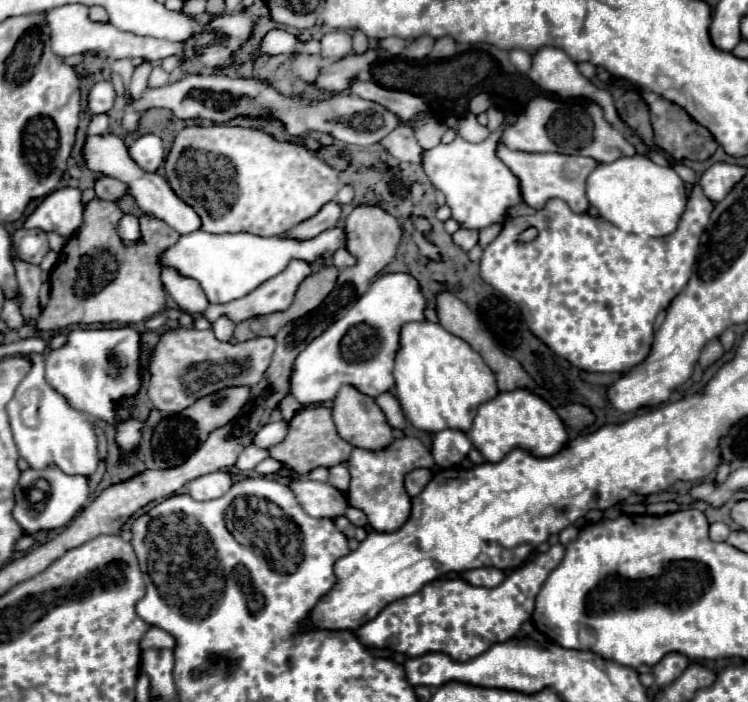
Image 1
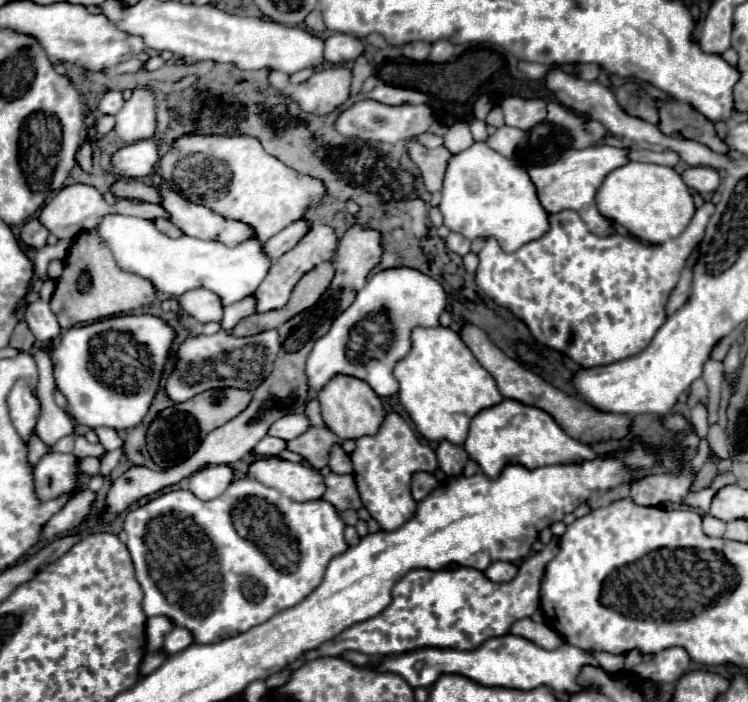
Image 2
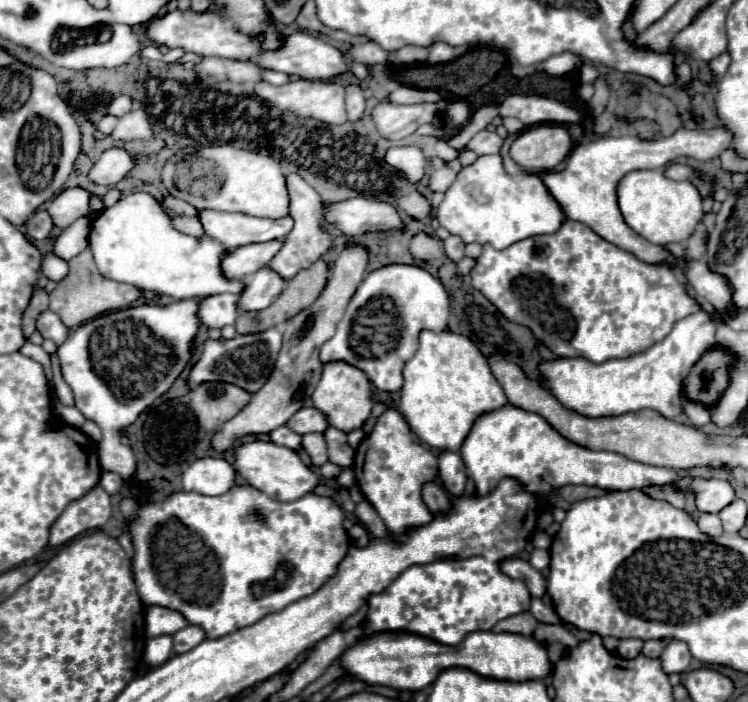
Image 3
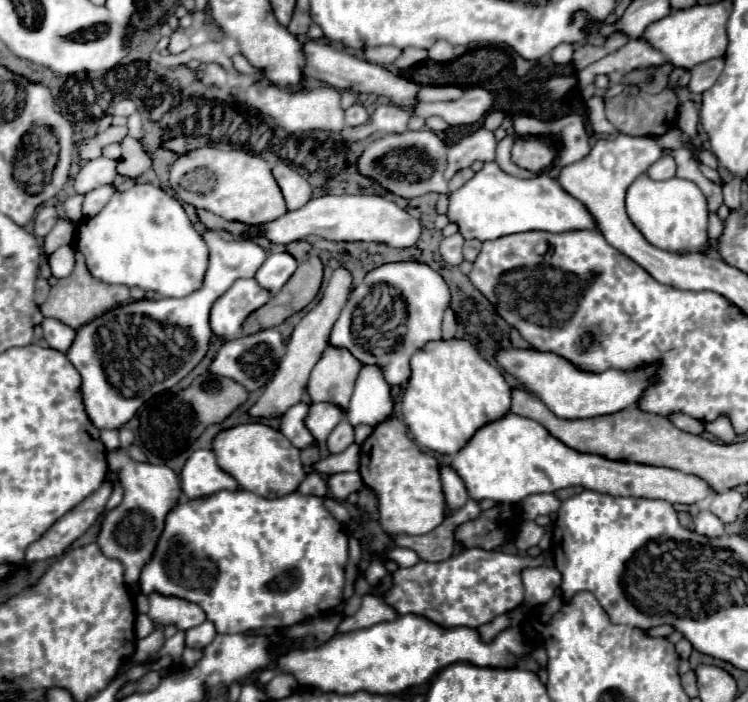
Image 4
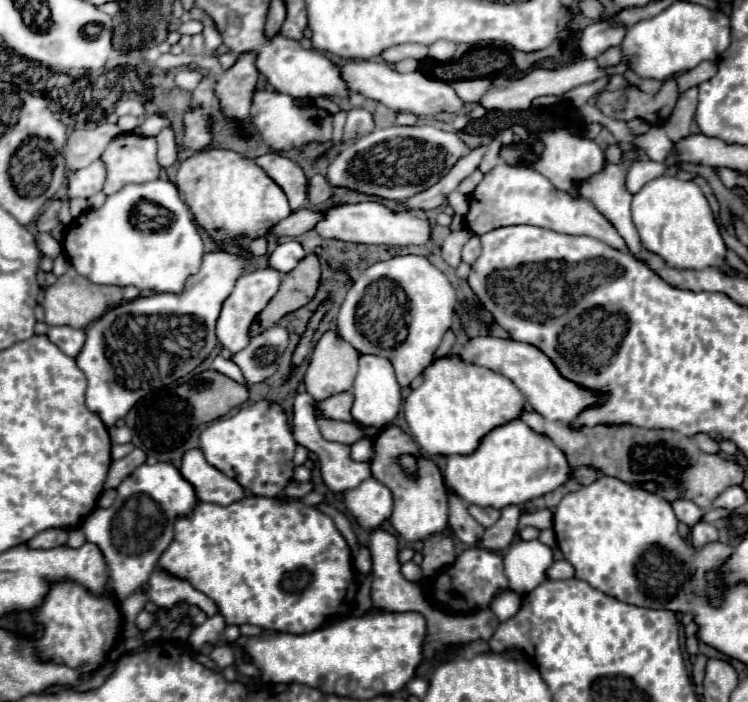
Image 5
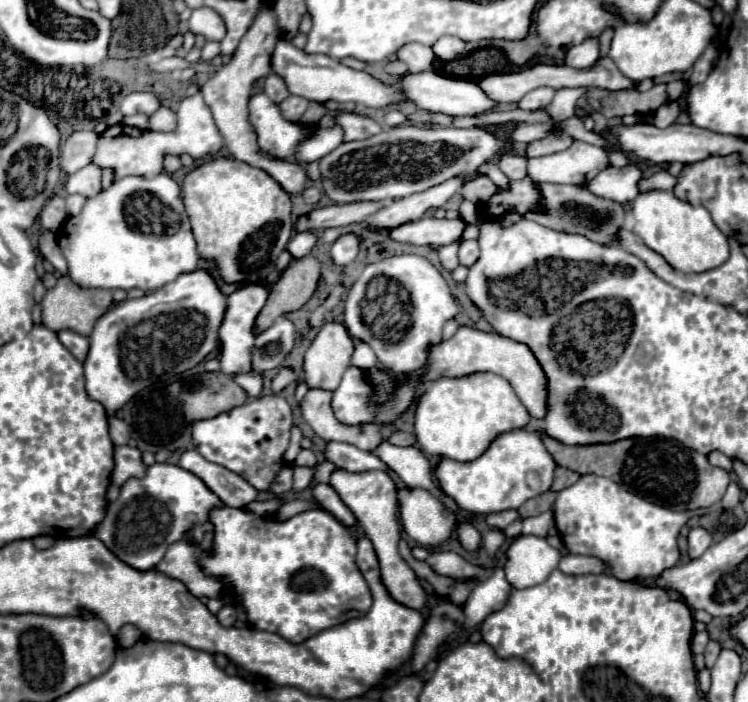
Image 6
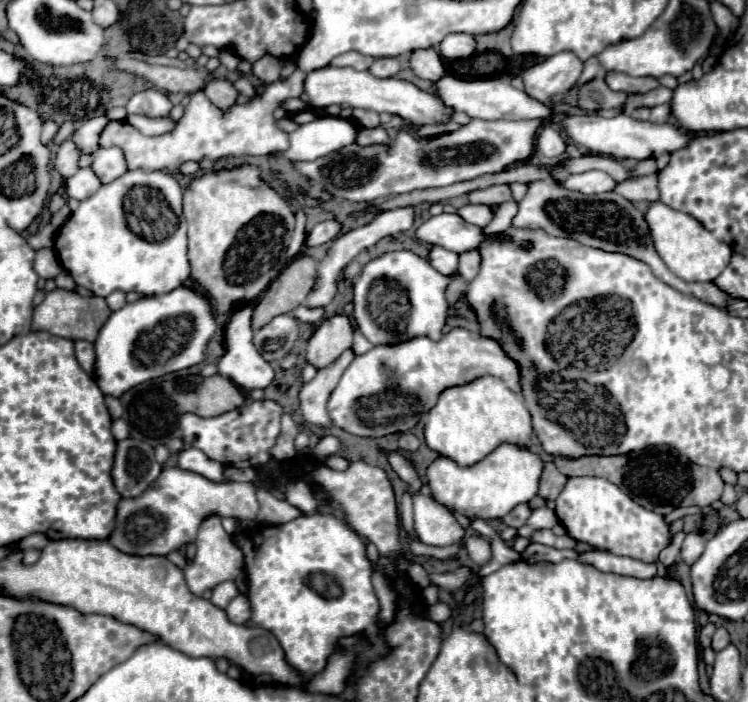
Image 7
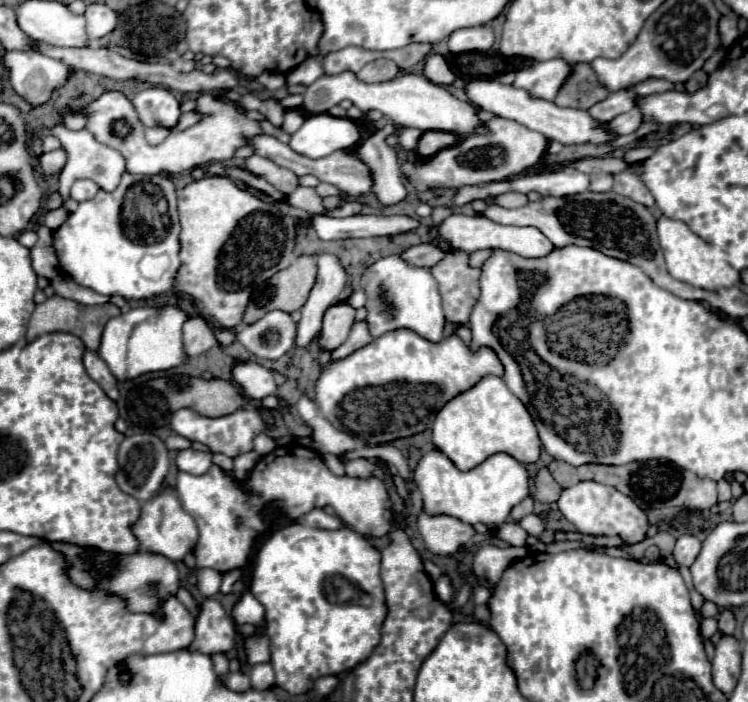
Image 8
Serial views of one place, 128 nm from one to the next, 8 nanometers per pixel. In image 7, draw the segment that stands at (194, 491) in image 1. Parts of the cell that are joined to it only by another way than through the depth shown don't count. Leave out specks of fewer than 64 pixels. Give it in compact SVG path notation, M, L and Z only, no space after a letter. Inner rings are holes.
M186 448L186 450L178 452L178 468L188 470L188 472L196 472L212 482L230 482L224 476L224 466L220 462L214 462L212 458L208 458L198 448ZM258 490L258 498L260 498L260 514L258 514L258 524L266 524L266 526L278 526L278 524L286 524L298 516L302 516L304 512L292 504L288 504L286 500L276 498L274 494L270 494L268 490Z

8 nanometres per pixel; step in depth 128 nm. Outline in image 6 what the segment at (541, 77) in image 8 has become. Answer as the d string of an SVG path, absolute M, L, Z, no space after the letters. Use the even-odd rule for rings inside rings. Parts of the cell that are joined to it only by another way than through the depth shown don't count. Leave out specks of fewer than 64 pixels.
M592 38L592 40L586 40L574 48L570 48L566 52L566 58L564 58L564 64L570 66L570 68L590 68L592 64L596 64L598 60L598 40Z

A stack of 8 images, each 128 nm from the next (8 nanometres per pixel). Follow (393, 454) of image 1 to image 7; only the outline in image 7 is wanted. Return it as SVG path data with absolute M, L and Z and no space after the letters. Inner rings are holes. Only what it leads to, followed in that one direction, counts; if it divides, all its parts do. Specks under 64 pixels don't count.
M412 432L402 434L400 440L398 440L398 444L400 444L400 448L404 448L404 450L408 450L408 452L414 452L414 450L420 448L420 440L418 440ZM414 494L414 530L420 542L430 546L450 546L464 538L466 530L452 512L434 502L430 496Z

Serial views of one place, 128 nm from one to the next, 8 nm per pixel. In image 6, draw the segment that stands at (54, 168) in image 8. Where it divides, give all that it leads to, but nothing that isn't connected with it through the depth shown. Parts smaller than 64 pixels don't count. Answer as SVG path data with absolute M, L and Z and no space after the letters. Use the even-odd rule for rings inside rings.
M74 132L62 146L60 166L66 174L74 174L86 164L94 154L94 146L98 142L98 134L94 132Z

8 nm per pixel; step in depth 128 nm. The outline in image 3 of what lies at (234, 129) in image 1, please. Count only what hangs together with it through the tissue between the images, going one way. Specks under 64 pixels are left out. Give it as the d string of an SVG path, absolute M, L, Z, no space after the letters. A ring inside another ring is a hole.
M230 144L222 146L204 146L194 154L188 154L188 148L176 152L162 170L162 182L168 188L168 192L176 198L182 198L196 208L208 208L216 212L242 212L248 216L258 218L282 218L288 216L288 190L286 190L286 178L282 166L272 160L268 154L240 150Z

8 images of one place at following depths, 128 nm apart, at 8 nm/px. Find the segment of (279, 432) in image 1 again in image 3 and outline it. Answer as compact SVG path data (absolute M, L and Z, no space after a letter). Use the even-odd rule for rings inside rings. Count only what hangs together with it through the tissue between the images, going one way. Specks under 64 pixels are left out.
M302 408L288 420L288 426L298 434L308 434L308 432L324 432L330 424L326 414L320 412L318 408Z

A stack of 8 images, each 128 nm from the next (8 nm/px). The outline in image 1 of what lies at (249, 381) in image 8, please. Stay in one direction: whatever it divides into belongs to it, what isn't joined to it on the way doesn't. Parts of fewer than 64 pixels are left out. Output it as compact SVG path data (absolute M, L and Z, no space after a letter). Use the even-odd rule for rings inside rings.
M162 270L162 282L166 292L182 312L192 316L206 312L208 298L202 286L198 286L198 282L190 278L182 278L180 274L174 274L174 270Z

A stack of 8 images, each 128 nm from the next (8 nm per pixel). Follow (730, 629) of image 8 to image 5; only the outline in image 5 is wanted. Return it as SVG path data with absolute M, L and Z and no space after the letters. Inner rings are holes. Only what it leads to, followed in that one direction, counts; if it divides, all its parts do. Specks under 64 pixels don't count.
M700 654L700 656L696 658L694 666L692 666L692 676L694 676L694 682L696 682L696 684L700 684L700 682L704 680L704 672L706 672L706 662L708 662L708 658Z

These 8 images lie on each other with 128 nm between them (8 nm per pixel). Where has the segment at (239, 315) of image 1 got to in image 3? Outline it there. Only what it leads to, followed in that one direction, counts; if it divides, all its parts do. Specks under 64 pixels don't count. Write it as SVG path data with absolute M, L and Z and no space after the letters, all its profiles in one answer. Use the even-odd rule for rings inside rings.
M286 174L286 188L290 198L290 216L294 218L294 230L284 238L280 252L270 260L268 266L278 274L282 274L284 280L290 280L294 274L314 264L322 254L328 252L330 236L322 230L322 212L320 212L322 198L318 196L318 192L308 182L304 182L298 174Z

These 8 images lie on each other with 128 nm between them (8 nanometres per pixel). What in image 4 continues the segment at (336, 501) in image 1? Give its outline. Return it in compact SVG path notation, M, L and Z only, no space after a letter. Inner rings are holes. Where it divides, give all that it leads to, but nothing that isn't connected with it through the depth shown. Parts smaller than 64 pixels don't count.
M260 422L236 424L220 430L212 440L212 452L216 454L218 466L228 472L240 488L262 498L280 498L282 494L290 494L306 476L300 462L300 450L294 448L280 430Z

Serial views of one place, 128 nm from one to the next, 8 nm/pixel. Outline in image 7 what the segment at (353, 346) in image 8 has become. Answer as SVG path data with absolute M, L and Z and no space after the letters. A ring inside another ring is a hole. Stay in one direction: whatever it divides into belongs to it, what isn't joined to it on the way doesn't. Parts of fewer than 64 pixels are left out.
M348 348L340 354L336 362L332 362L326 368L320 368L318 374L306 382L300 390L300 410L306 422L316 426L330 426L330 418L326 414L326 400L334 386L338 384L338 378L346 370L346 366L354 360L354 350Z

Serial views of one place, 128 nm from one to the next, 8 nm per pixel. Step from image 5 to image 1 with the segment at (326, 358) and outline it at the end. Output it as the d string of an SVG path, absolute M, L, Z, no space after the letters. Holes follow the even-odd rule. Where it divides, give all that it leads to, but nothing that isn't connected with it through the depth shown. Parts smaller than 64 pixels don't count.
M342 386L340 392L336 394L334 404L332 404L332 420L336 424L340 438L350 442L352 446L360 446L360 448L368 448L368 450L380 450L382 446L388 446L394 440L392 428L390 428L384 412L376 404L376 400L358 392L354 386Z

